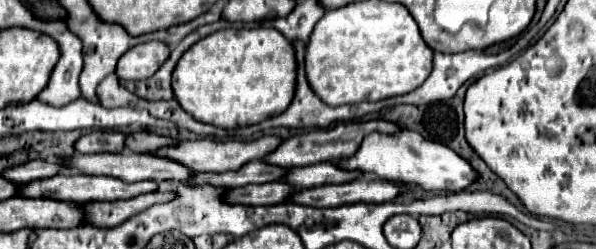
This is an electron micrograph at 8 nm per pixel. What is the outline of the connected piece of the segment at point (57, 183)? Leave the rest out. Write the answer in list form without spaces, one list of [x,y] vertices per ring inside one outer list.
[[[59,173],[53,175],[53,179],[37,179],[29,181],[17,187],[19,197],[47,197],[57,201],[69,201],[69,203],[85,203],[85,201],[115,201],[115,199],[131,199],[149,191],[157,191],[155,181],[141,181],[141,183],[121,183],[119,179],[109,177],[87,177],[87,175],[71,175],[71,173]]]

